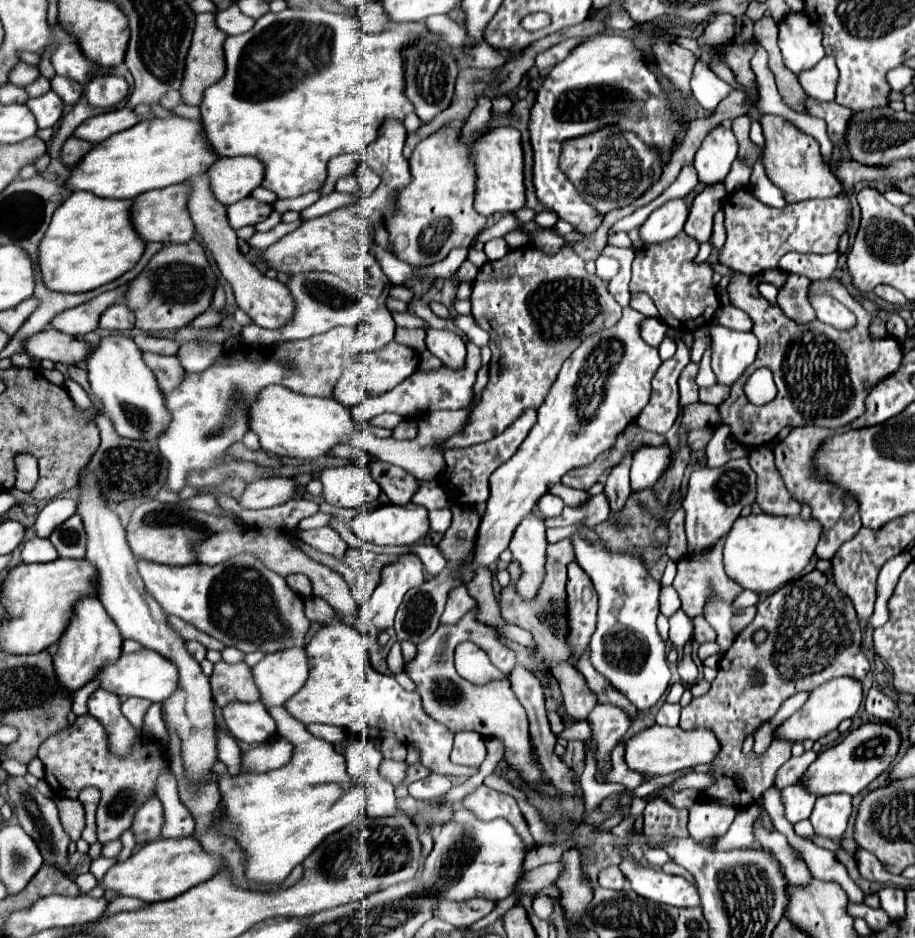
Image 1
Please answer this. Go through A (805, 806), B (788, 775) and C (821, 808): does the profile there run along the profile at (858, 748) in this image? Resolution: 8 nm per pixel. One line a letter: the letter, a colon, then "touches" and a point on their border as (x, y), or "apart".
A: touches (807, 788)
B: touches (808, 766)
C: touches (835, 793)

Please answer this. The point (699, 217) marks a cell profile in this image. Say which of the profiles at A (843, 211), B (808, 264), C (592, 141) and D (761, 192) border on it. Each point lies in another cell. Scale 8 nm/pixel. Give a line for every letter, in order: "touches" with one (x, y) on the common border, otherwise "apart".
A: touches (723, 202)
B: apart
C: apart
D: apart

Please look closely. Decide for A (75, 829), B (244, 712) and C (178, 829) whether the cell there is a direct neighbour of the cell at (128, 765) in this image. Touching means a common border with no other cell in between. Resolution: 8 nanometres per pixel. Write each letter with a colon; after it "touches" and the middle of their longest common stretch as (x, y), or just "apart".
A: touches (65, 797)
B: apart
C: touches (157, 781)

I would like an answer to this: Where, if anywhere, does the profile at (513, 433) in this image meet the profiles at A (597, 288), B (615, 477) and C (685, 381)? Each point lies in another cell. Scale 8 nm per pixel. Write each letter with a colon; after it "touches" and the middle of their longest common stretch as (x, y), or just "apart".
A: touches (495, 435)
B: apart
C: apart

